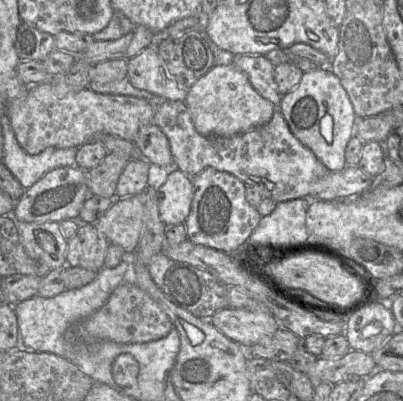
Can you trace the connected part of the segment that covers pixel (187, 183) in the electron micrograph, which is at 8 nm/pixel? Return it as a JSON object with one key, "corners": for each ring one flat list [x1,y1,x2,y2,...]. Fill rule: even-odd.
{"corners":[[179,168,170,173,165,183,157,190,159,214,164,224,184,224,190,214,193,198,192,177]]}

